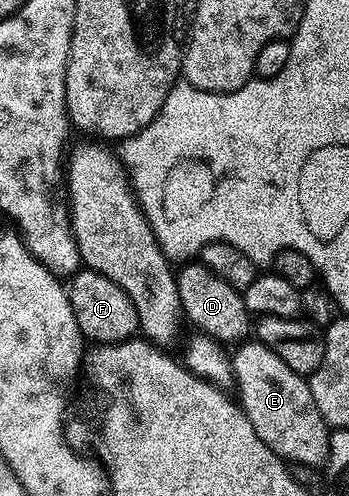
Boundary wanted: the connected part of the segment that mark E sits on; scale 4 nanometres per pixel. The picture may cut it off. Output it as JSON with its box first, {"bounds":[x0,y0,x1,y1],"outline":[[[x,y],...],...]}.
{"bounds":[231,341,331,468],"outline":[[[243,341],[234,348],[231,364],[235,370],[234,386],[239,386],[237,402],[249,417],[257,437],[288,464],[300,463],[322,468],[331,452],[331,431],[313,401],[311,384],[304,376],[293,373],[273,349],[258,341]]]}

